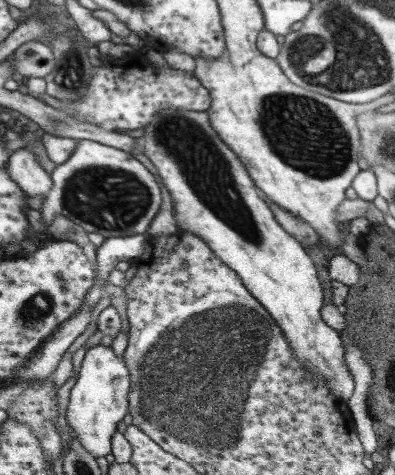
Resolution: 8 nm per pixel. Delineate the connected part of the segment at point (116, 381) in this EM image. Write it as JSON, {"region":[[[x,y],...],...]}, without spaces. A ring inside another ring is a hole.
{"region":[[[94,346],[86,352],[78,379],[71,389],[66,413],[68,426],[73,428],[81,445],[96,458],[112,454],[112,436],[118,428],[118,422],[122,422],[122,418],[128,414],[131,378],[128,378],[126,365],[112,348]]]}

